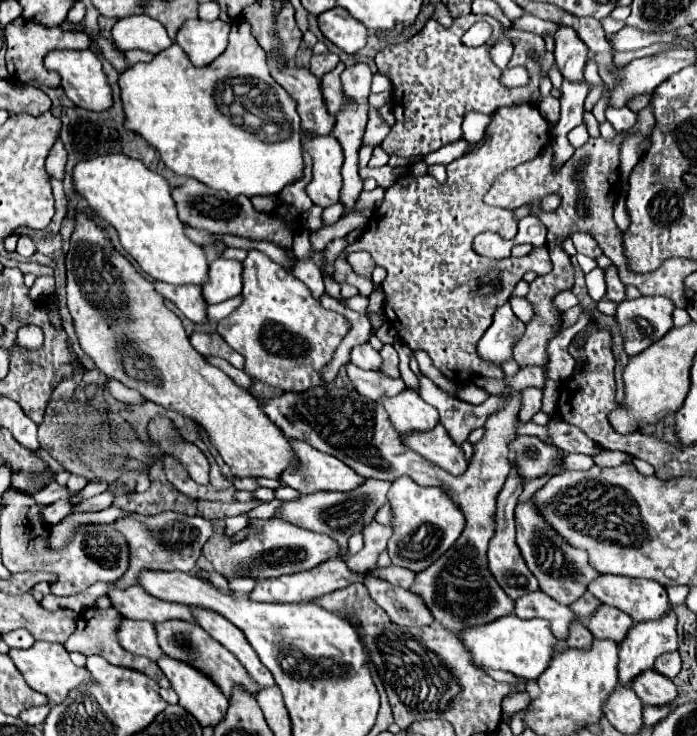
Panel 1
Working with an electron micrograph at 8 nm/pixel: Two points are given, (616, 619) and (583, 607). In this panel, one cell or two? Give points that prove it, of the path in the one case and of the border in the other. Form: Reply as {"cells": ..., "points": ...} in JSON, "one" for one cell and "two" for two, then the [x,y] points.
{"cells":"two","points":[[584,622],[587,621],[587,619],[589,619],[590,616],[593,616],[593,613],[596,612],[596,610],[601,606],[601,604]]}

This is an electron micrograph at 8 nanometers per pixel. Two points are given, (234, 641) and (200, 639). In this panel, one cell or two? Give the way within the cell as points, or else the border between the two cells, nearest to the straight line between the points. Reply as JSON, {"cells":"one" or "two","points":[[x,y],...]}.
{"cells":"two","points":[[197,623],[216,642],[219,642],[224,648],[232,652],[240,661],[240,664],[248,671],[248,674],[261,687]]}

